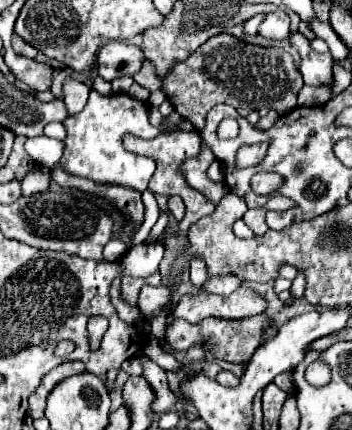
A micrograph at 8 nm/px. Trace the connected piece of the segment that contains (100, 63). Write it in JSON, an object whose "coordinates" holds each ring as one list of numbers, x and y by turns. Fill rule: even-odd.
{"coordinates":[[113,41,101,47,97,55,97,73,105,81,113,81,123,75,135,75,143,59,143,51,137,45]]}

